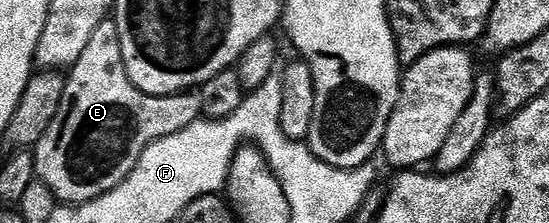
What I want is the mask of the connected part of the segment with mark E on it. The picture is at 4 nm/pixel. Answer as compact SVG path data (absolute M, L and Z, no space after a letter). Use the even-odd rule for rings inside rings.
M112 17L102 20L90 35L86 49L71 66L66 78L68 84L58 117L50 121L50 129L46 129L42 141L34 148L37 180L46 184L56 200L64 205L79 205L101 199L135 169L142 153L146 153L151 143L186 129L186 125L194 125L194 121L202 115L199 94L147 95L136 88L126 73L122 41L118 37L116 20Z

